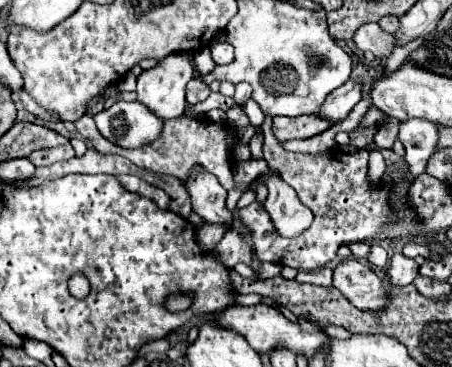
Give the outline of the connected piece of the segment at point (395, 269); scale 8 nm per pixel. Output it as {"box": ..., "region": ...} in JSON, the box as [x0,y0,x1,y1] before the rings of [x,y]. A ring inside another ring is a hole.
{"box":[385,254,417,286],"region":[[[395,254],[389,260],[385,274],[387,274],[389,282],[393,282],[393,286],[407,286],[417,276],[417,262],[411,258],[405,258],[403,254]]]}

